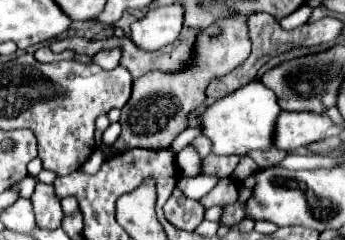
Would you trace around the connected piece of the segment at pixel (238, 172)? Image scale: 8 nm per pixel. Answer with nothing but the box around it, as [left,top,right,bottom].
[229,158,261,182]

